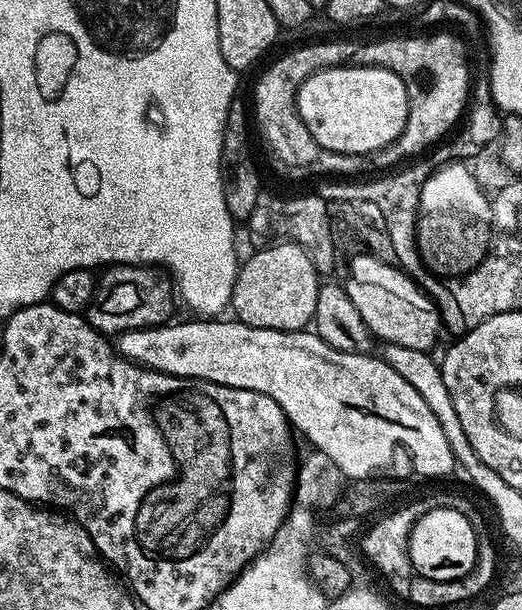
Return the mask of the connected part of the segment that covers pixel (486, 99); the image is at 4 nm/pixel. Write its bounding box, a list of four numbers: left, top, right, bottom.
[331,74,503,273]

